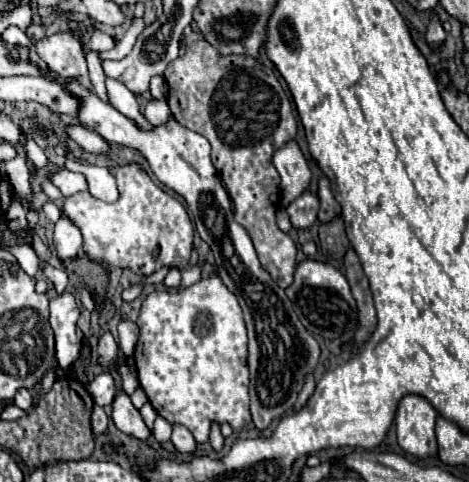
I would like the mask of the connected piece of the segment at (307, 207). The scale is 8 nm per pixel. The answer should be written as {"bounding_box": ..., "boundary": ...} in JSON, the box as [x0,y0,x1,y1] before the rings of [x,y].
{"bounding_box":[287,191,319,229],"boundary":[[[305,191],[301,197],[297,197],[297,199],[287,207],[291,225],[293,225],[295,229],[309,229],[309,227],[315,223],[315,219],[317,219],[317,209],[319,209],[319,199],[317,199],[317,195]]]}

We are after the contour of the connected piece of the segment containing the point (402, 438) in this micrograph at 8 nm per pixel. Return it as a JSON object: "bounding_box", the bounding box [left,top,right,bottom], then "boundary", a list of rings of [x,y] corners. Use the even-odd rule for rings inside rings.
{"bounding_box":[395,395,437,459],"boundary":[[[419,395],[403,397],[395,415],[399,447],[417,459],[435,457],[435,421],[437,411],[427,399]]]}

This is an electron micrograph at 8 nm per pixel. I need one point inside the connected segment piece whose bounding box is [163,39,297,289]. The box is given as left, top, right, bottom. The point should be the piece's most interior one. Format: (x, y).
(241, 109)

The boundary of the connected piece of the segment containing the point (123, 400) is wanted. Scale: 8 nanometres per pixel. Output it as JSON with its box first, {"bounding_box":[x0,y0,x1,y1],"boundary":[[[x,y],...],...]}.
{"bounding_box":[111,393,151,441],"boundary":[[[119,393],[115,397],[111,419],[119,431],[123,431],[123,433],[127,433],[139,441],[147,441],[151,437],[151,431],[143,423],[143,417],[139,415],[139,411],[133,407],[131,399],[125,393]]]}

